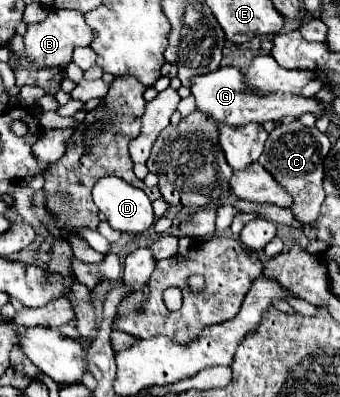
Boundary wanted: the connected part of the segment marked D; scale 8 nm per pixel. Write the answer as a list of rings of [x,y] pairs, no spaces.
[[[103,176],[103,178],[99,178],[95,182],[95,186],[93,186],[93,202],[105,214],[111,228],[127,232],[127,234],[141,234],[141,232],[149,230],[153,226],[153,222],[155,222],[151,200],[147,198],[147,194],[143,190],[127,184],[125,180],[117,178],[117,176]]]

